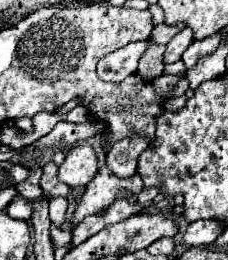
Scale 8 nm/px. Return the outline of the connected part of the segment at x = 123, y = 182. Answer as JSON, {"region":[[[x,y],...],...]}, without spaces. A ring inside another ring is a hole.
{"region":[[[105,165],[105,167],[99,169],[99,173],[93,177],[93,181],[87,185],[85,193],[81,195],[71,223],[77,225],[87,215],[95,215],[97,211],[109,207],[115,201],[115,195],[121,190],[130,191],[132,195],[127,200],[135,202],[141,189],[143,189],[143,181],[141,181],[141,177],[137,173],[133,177],[129,177],[129,179],[119,179]]]}

